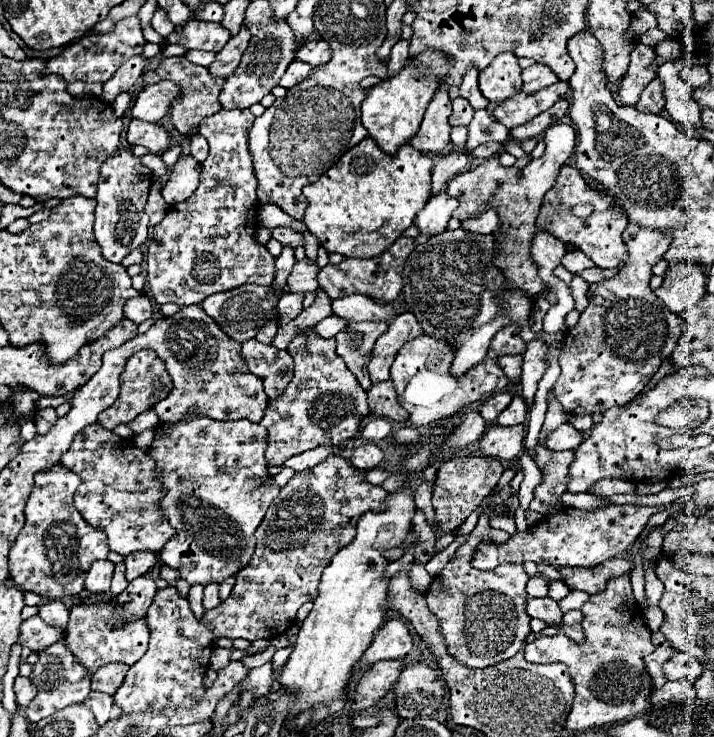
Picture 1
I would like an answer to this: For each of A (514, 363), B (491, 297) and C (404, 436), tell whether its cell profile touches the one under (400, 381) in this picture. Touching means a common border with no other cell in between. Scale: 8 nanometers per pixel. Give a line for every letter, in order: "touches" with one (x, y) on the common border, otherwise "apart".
A: touches (500, 366)
B: touches (486, 353)
C: touches (413, 426)

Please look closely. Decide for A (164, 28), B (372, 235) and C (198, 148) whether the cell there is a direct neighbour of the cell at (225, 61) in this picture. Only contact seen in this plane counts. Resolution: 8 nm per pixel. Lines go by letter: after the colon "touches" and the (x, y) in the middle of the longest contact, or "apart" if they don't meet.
A: apart
B: apart
C: apart

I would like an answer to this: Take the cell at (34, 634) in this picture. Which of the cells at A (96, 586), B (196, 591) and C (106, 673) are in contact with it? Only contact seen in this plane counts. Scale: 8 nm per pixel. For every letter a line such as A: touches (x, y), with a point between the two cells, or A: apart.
A: apart
B: apart
C: apart

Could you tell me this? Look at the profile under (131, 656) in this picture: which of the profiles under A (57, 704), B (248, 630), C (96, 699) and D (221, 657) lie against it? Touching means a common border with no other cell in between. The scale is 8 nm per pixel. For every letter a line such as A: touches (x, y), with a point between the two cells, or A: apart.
A: touches (76, 657)
B: touches (147, 644)
C: apart
D: apart

